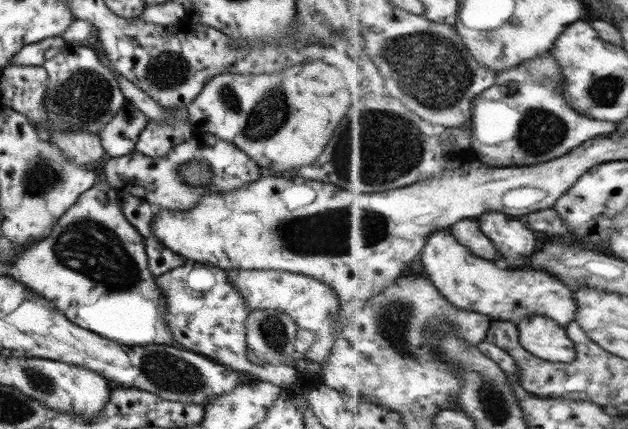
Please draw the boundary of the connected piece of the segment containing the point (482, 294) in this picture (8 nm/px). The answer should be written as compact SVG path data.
M451 228L431 235L421 256L421 262L427 272L425 275L458 309L486 314L493 321L509 320L514 324L524 320L526 316L542 314L552 318L563 329L567 329L568 324L578 316L574 291L555 275L525 268L513 271L492 260L481 258L457 241L451 233Z

